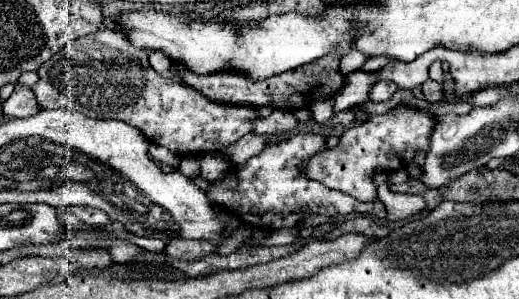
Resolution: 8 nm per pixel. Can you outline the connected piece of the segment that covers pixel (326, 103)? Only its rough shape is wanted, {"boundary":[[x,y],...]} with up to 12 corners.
{"boundary":[[316,100],[310,104],[318,124],[326,124],[334,114],[334,100]]}

